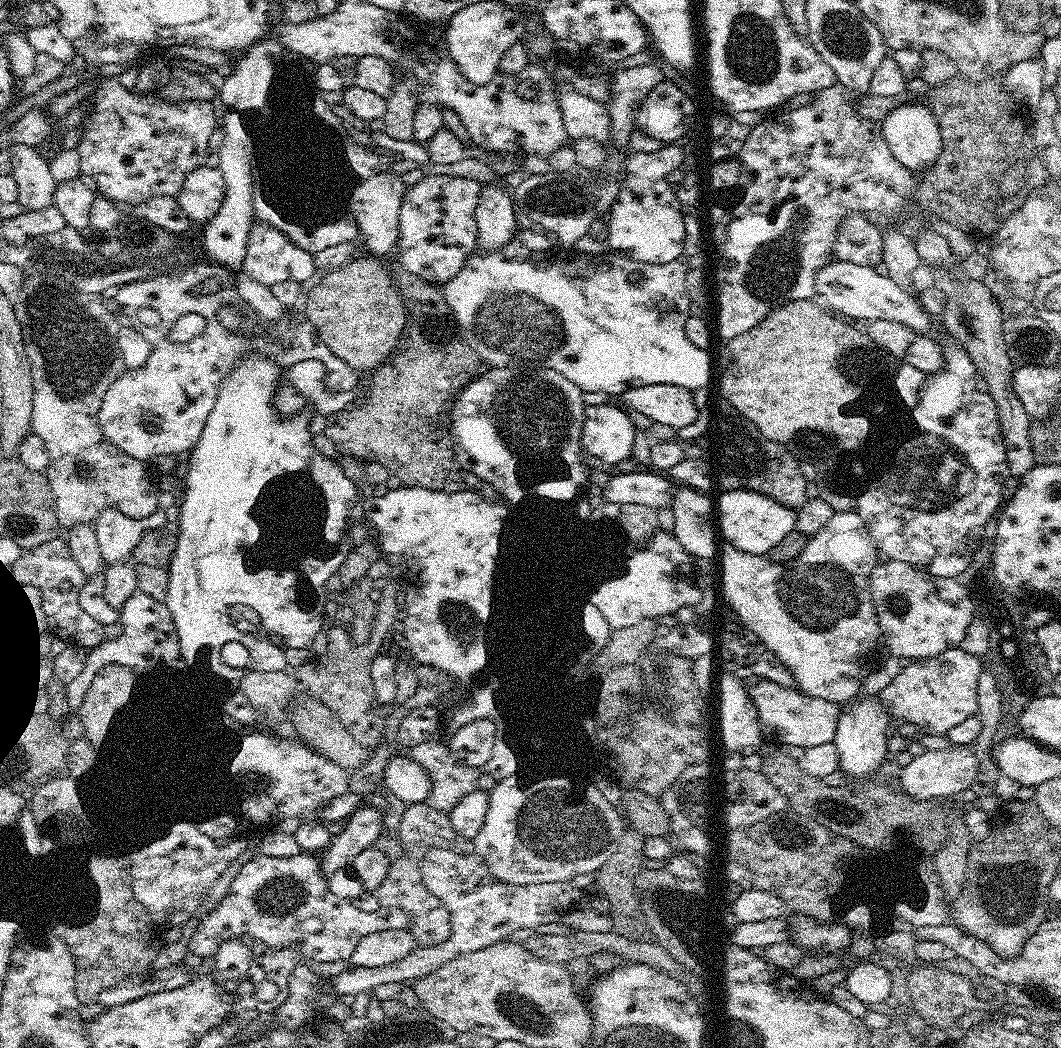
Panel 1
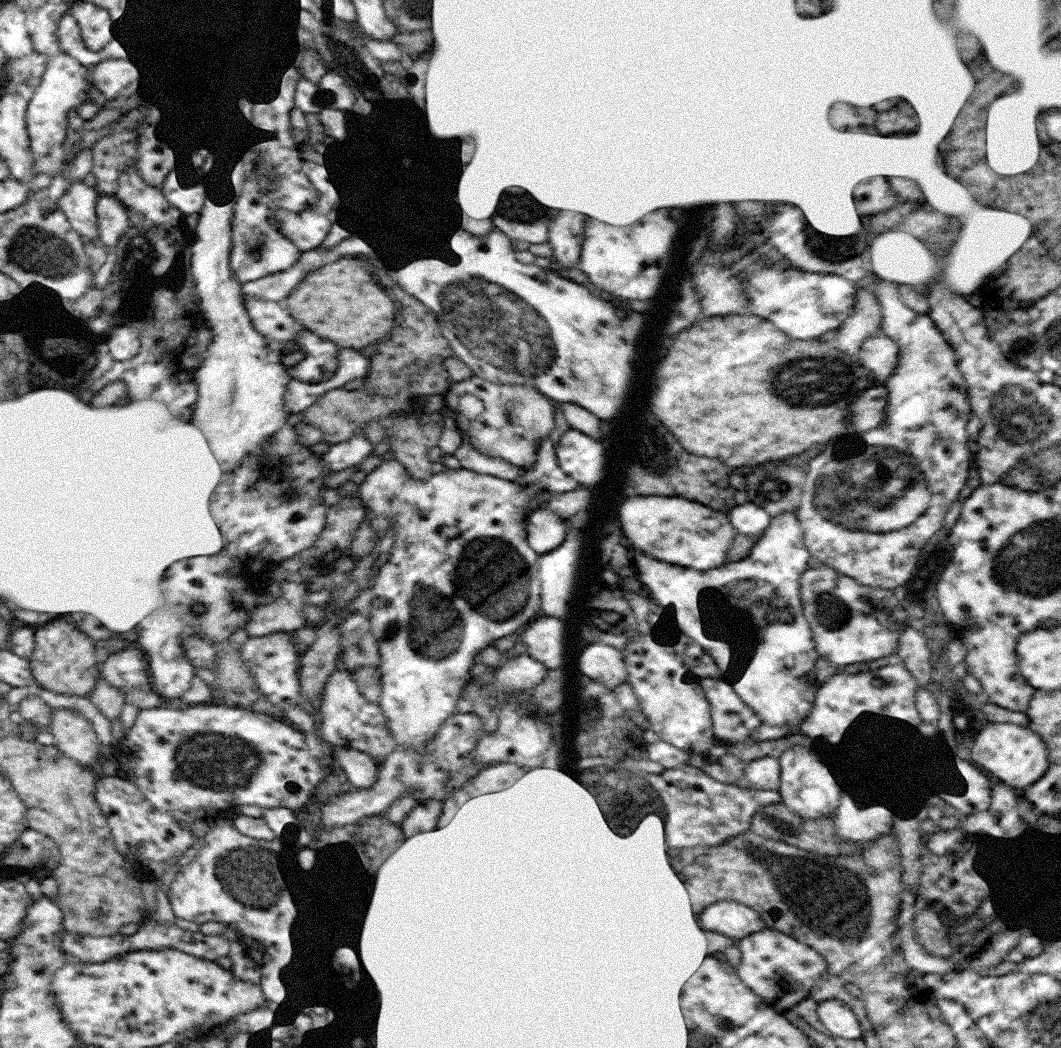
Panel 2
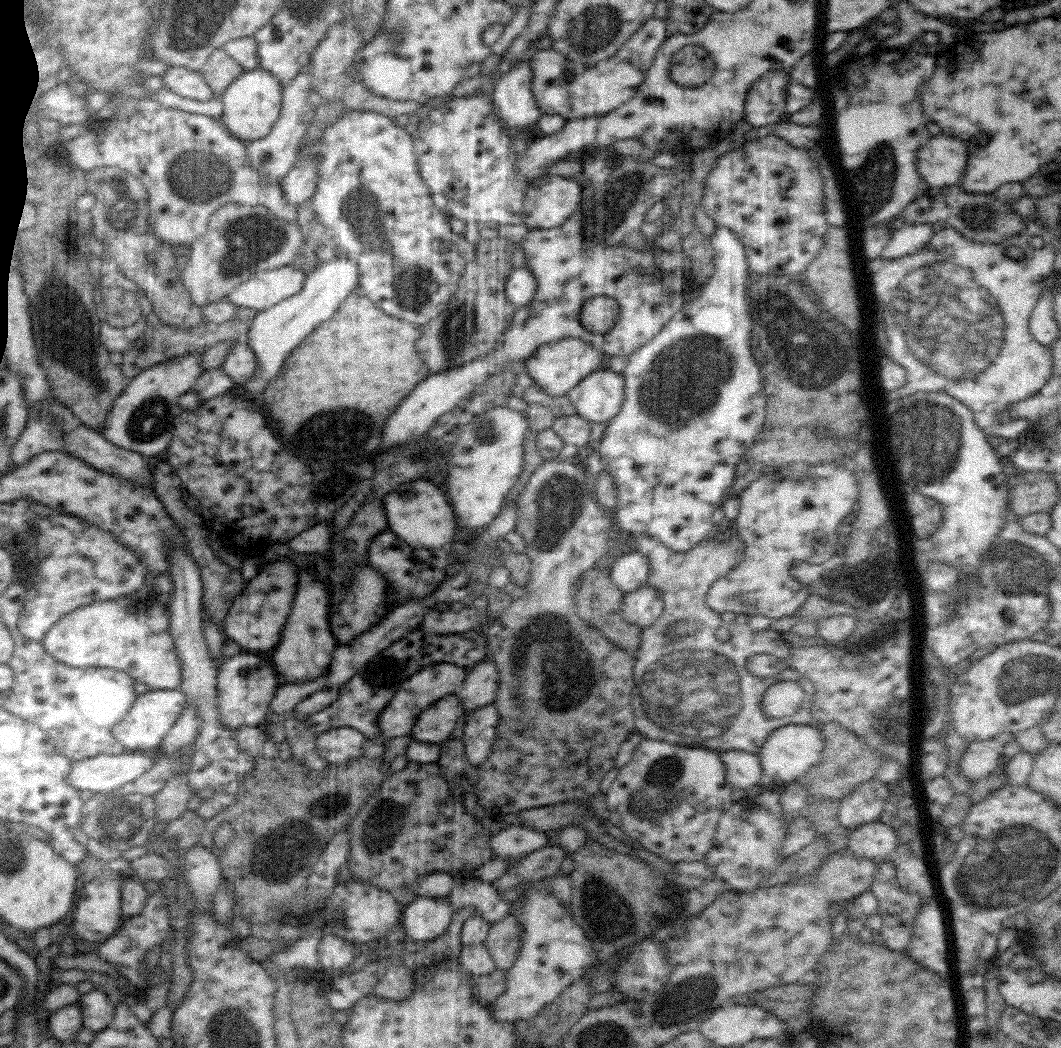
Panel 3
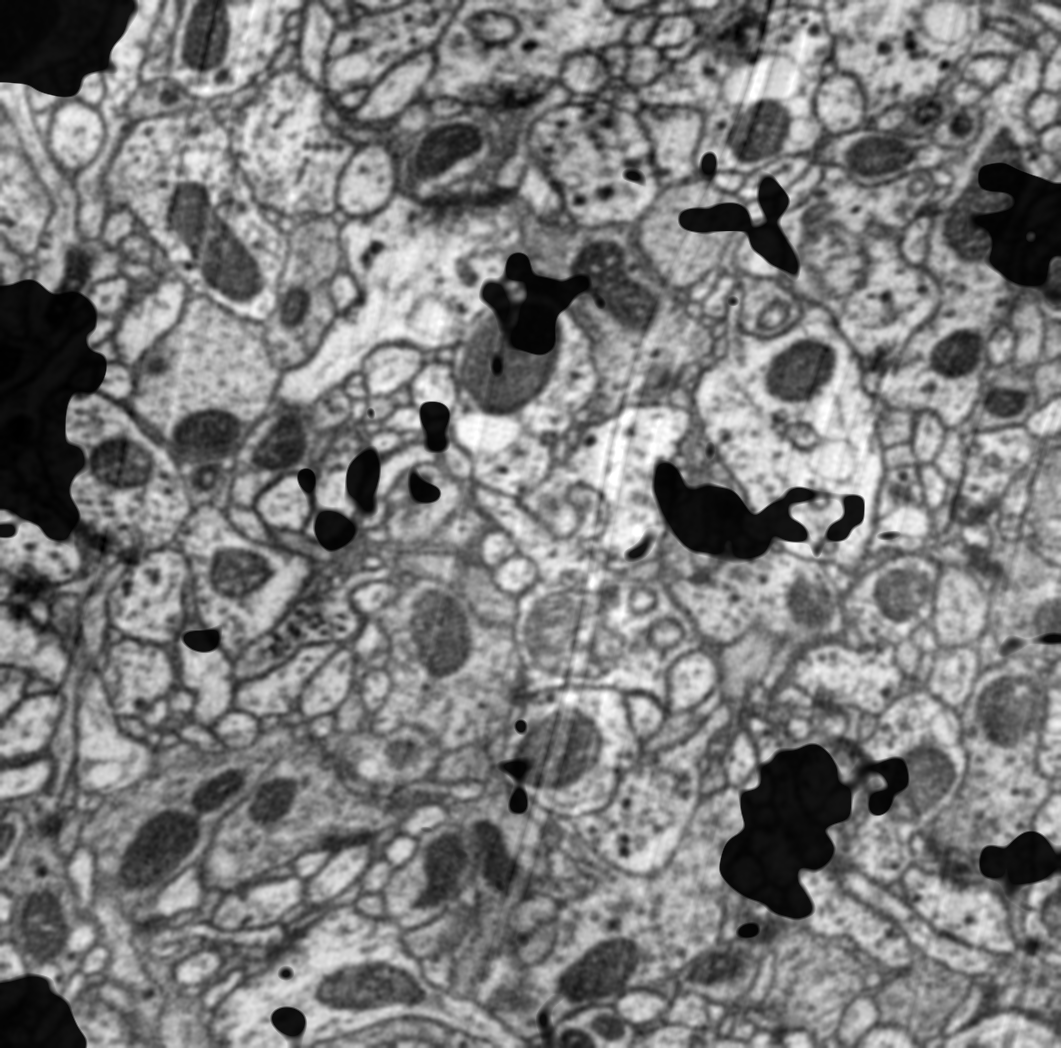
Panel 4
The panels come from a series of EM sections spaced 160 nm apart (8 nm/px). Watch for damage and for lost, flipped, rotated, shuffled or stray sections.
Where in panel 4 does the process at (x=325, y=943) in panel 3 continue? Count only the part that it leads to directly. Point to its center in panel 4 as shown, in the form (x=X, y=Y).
(x=198, y=968)

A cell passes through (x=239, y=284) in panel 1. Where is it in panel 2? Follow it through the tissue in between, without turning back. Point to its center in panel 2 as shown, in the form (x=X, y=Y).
(x=276, y=323)

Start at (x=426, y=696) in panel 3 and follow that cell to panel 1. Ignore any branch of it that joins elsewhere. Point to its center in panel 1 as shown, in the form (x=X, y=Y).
(x=789, y=717)

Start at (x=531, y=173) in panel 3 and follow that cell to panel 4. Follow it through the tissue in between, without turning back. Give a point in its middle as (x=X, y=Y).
(x=396, y=88)

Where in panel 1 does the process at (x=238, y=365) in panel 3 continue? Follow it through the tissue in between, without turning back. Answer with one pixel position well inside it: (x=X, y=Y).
(x=907, y=384)

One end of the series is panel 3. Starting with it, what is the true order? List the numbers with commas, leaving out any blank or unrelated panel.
3, 4, 1, 2

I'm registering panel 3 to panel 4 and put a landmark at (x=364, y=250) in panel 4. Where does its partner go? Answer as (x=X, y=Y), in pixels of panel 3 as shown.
(x=543, y=265)

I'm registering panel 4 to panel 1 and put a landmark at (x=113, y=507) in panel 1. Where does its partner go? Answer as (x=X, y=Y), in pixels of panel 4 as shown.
(x=926, y=392)

